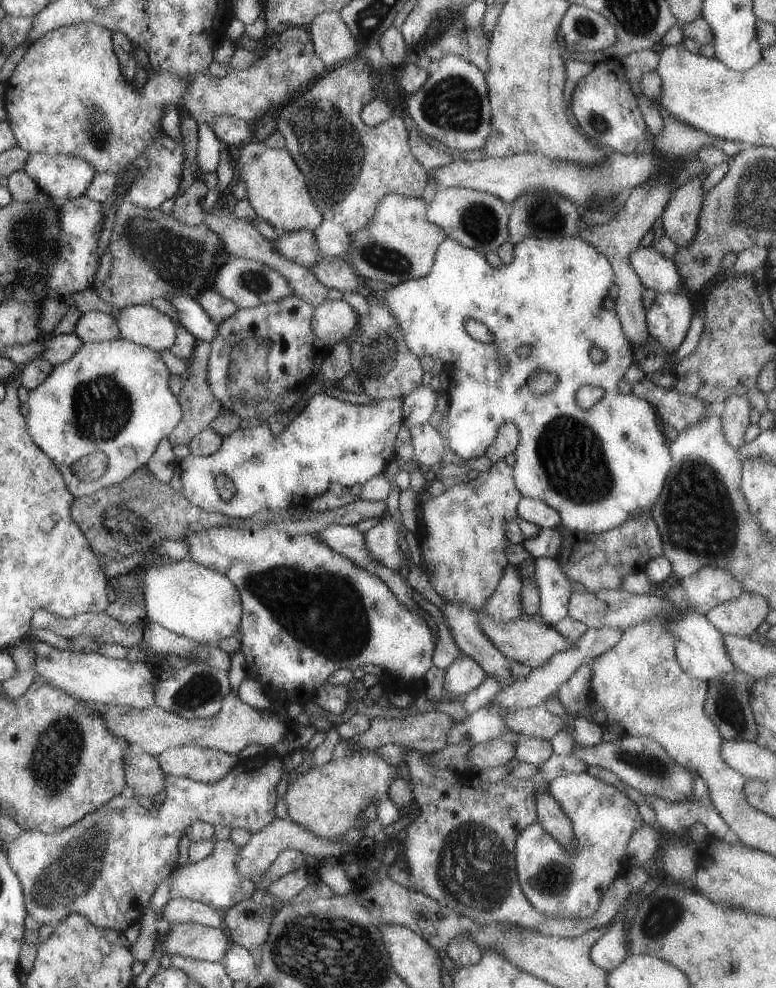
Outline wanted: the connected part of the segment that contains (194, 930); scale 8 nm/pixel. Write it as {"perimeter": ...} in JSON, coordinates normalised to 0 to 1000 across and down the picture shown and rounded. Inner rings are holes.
{"perimeter":[[[255,934],[220,936],[206,955],[211,966],[242,969],[254,973],[281,974],[298,959],[286,938],[267,938]]]}

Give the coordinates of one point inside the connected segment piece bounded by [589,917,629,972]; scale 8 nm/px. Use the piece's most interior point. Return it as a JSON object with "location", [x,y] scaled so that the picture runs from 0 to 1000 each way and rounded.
{"location":[786,961]}

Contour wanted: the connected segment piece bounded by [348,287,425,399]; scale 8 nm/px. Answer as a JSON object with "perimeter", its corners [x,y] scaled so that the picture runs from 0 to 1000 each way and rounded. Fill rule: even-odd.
{"perimeter":[[[481,290],[479,297],[469,300],[477,309],[477,316],[463,319],[459,336],[448,345],[454,379],[461,380],[468,397],[474,401],[483,404],[518,404],[543,390],[548,377],[544,374],[540,360],[536,360],[521,346],[513,325],[495,309],[481,304],[482,297],[490,296]]]}

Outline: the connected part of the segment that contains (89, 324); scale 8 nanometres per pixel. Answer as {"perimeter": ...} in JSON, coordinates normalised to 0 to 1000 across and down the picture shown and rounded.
{"perimeter":[[[125,314],[110,316],[104,320],[95,338],[110,347],[128,347],[156,341],[148,320]]]}

